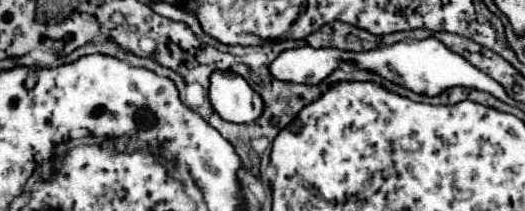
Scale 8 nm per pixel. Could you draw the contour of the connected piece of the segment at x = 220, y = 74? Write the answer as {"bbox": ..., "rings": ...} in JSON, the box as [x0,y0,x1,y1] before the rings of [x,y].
{"bbox":[210,71,264,123],"rings":[[[216,71],[210,77],[210,103],[230,123],[254,123],[264,111],[262,97],[232,71]]]}

